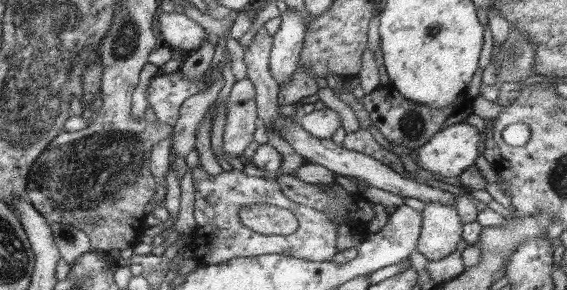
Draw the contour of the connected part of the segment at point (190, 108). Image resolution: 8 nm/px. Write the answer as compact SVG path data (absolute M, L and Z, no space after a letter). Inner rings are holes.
M218 80L214 84L210 84L208 88L188 96L180 110L178 110L178 120L172 126L172 146L170 146L170 154L172 158L186 158L194 146L196 146L196 132L198 126L208 110L210 104L214 104L214 100L218 98L220 88L224 86L224 80Z

